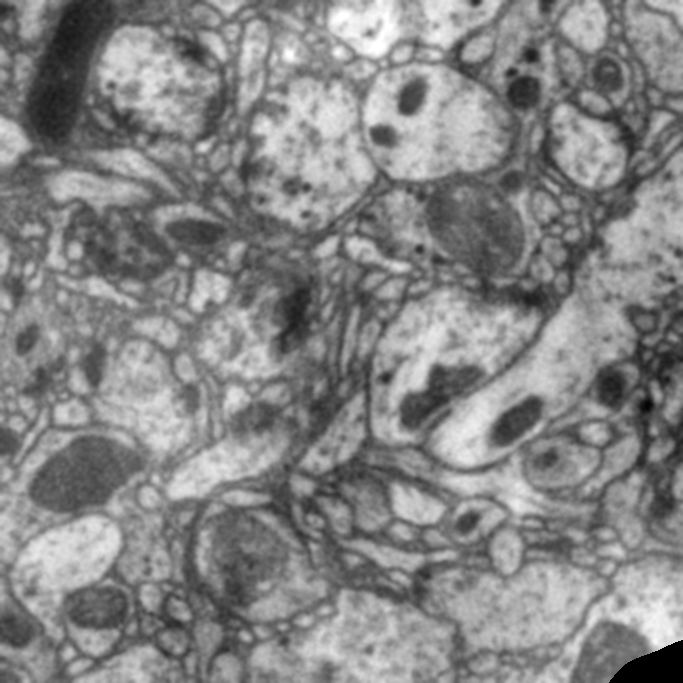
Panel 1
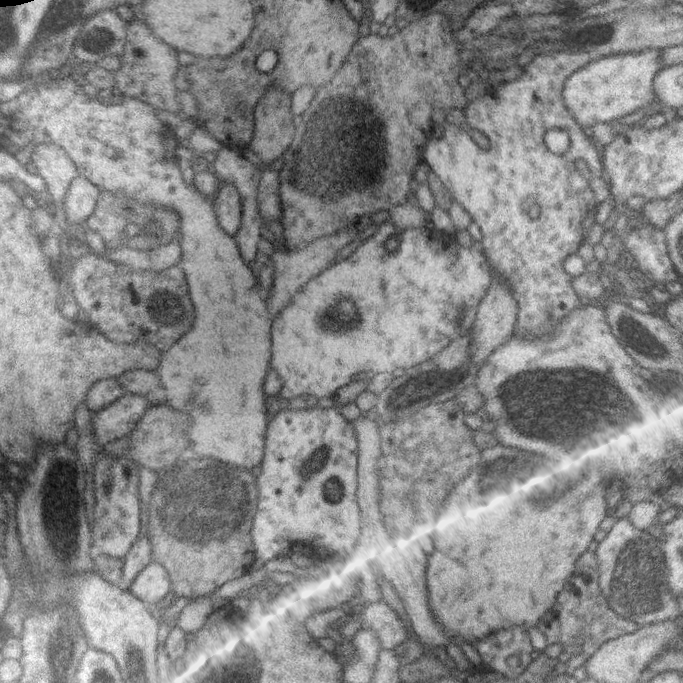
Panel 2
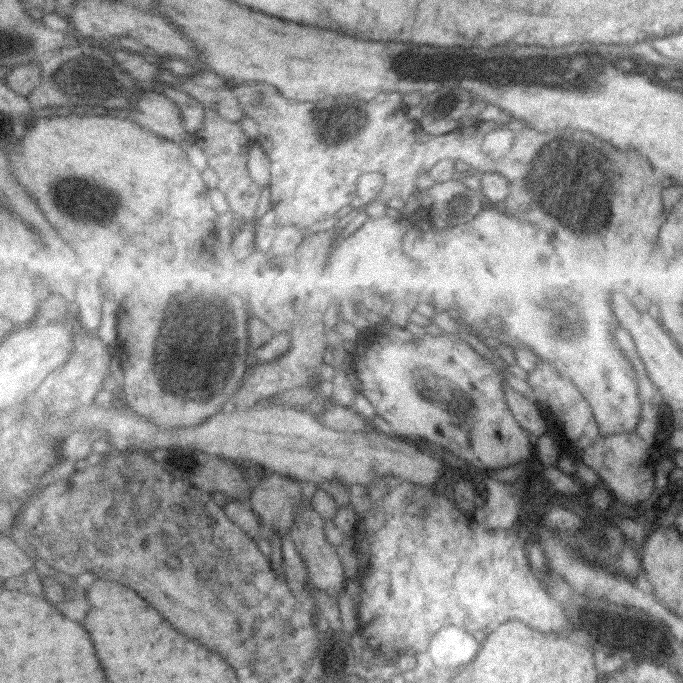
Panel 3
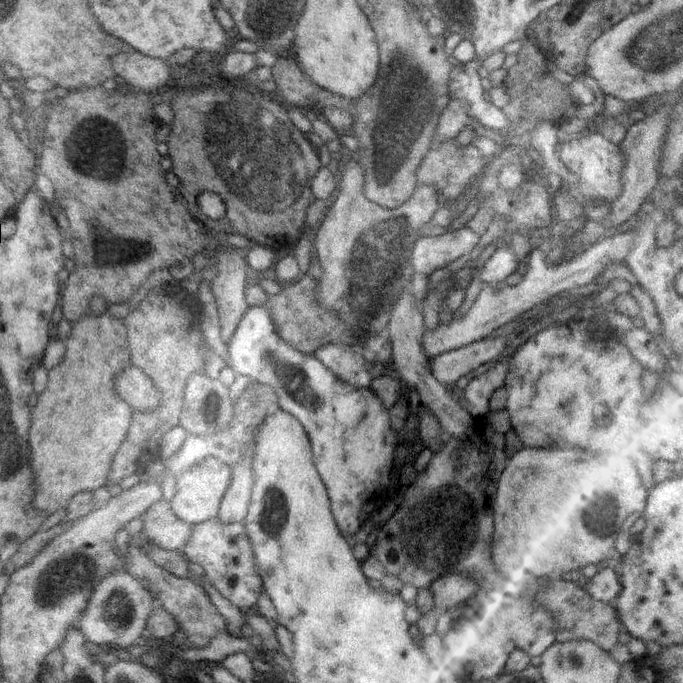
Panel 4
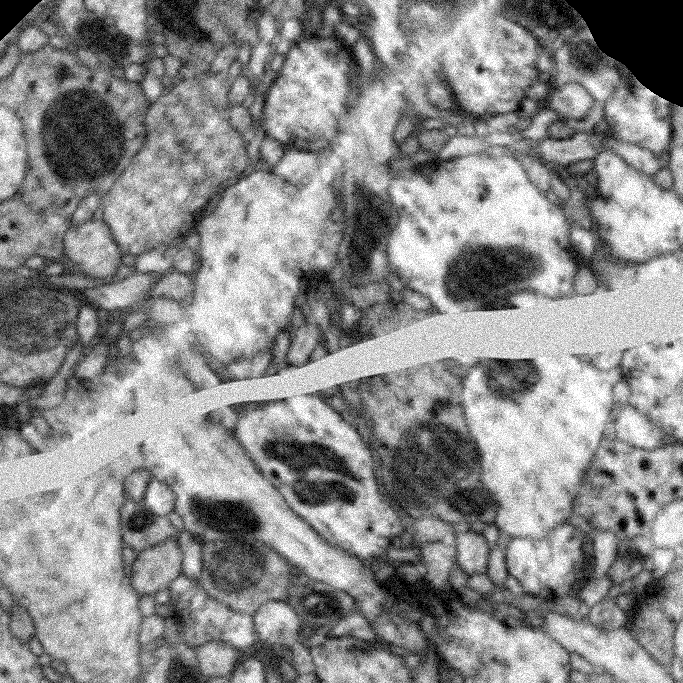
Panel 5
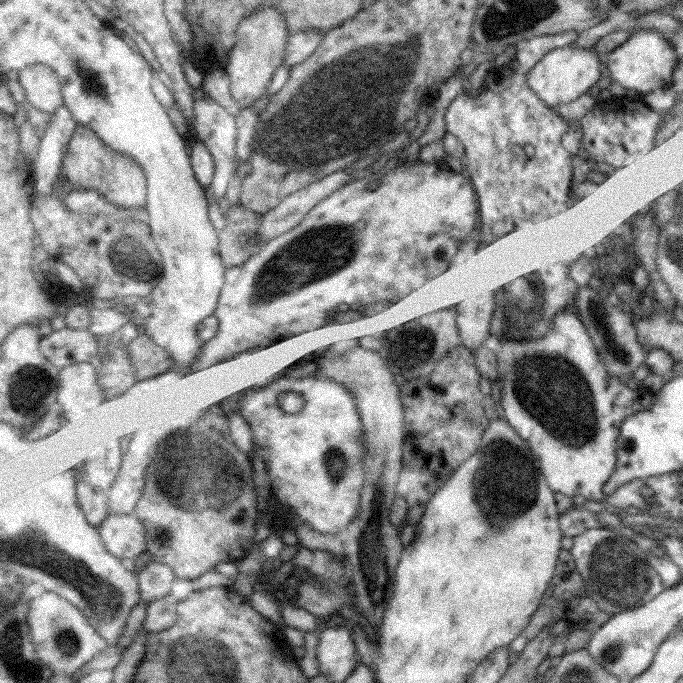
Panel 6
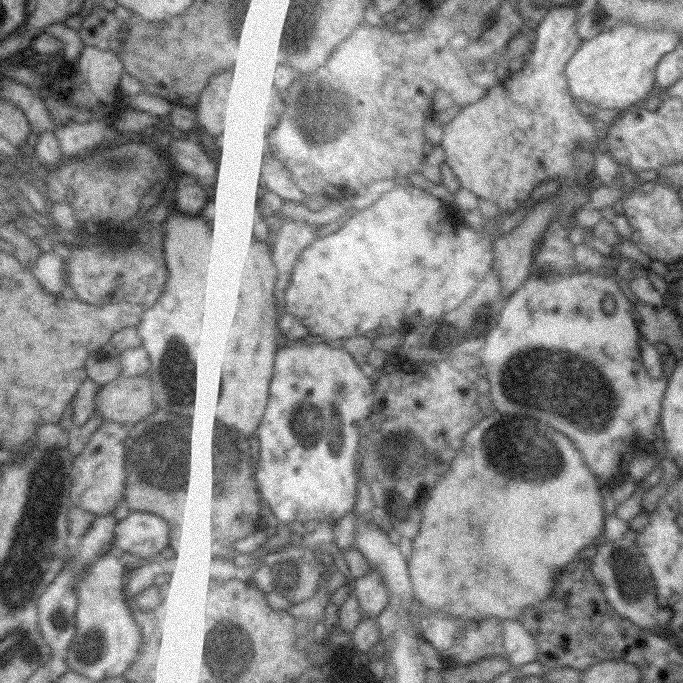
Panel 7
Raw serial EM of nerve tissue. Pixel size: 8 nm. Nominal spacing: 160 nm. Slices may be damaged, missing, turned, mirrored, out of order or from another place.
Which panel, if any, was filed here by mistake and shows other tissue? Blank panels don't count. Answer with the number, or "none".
3

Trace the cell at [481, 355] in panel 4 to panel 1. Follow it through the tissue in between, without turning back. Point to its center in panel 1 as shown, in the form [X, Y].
[346, 357]

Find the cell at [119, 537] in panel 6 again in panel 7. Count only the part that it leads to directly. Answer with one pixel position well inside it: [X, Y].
[141, 535]

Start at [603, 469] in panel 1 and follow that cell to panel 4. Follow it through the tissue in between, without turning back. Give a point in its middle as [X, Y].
[223, 549]

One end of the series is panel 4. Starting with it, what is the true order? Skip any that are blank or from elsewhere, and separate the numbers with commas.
4, 1, 5, 7, 2, 6

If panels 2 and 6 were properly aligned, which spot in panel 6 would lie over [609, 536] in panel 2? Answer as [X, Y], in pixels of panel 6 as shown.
[578, 533]

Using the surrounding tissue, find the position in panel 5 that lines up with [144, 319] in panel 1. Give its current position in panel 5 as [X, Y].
[254, 135]

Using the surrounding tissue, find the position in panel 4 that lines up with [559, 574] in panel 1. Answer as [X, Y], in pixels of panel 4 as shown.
[104, 445]

